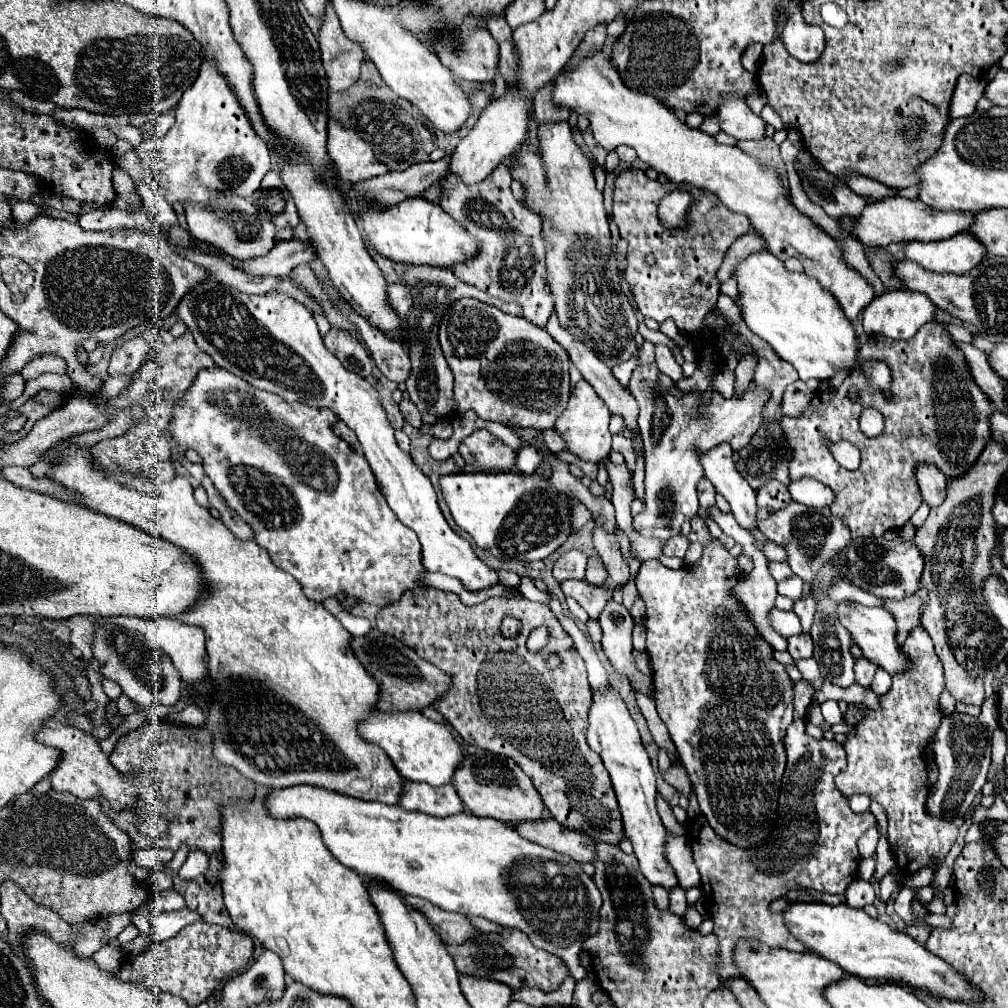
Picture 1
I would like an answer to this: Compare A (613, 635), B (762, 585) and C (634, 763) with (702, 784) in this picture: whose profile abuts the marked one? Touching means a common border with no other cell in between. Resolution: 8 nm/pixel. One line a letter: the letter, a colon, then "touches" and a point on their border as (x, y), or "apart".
A: touches (652, 683)
B: touches (747, 616)
C: apart

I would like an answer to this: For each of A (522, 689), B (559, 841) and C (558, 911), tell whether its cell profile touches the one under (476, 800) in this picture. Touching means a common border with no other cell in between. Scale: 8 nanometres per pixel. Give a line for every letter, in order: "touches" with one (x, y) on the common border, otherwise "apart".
A: touches (523, 773)
B: touches (527, 819)
C: touches (485, 816)

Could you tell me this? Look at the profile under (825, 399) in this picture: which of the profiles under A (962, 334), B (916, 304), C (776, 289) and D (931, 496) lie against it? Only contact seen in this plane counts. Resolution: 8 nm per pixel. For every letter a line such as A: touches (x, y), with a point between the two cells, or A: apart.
A: touches (948, 333)
B: touches (901, 338)
C: touches (858, 354)
D: touches (915, 478)

